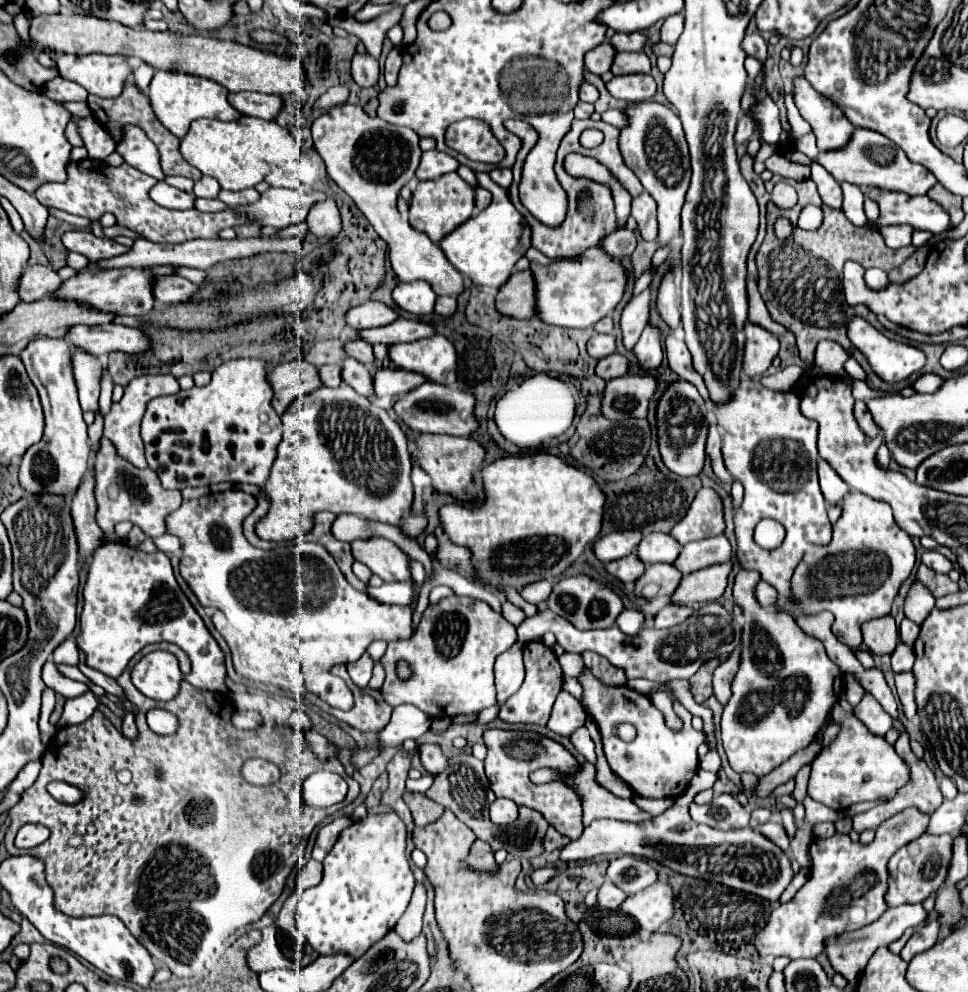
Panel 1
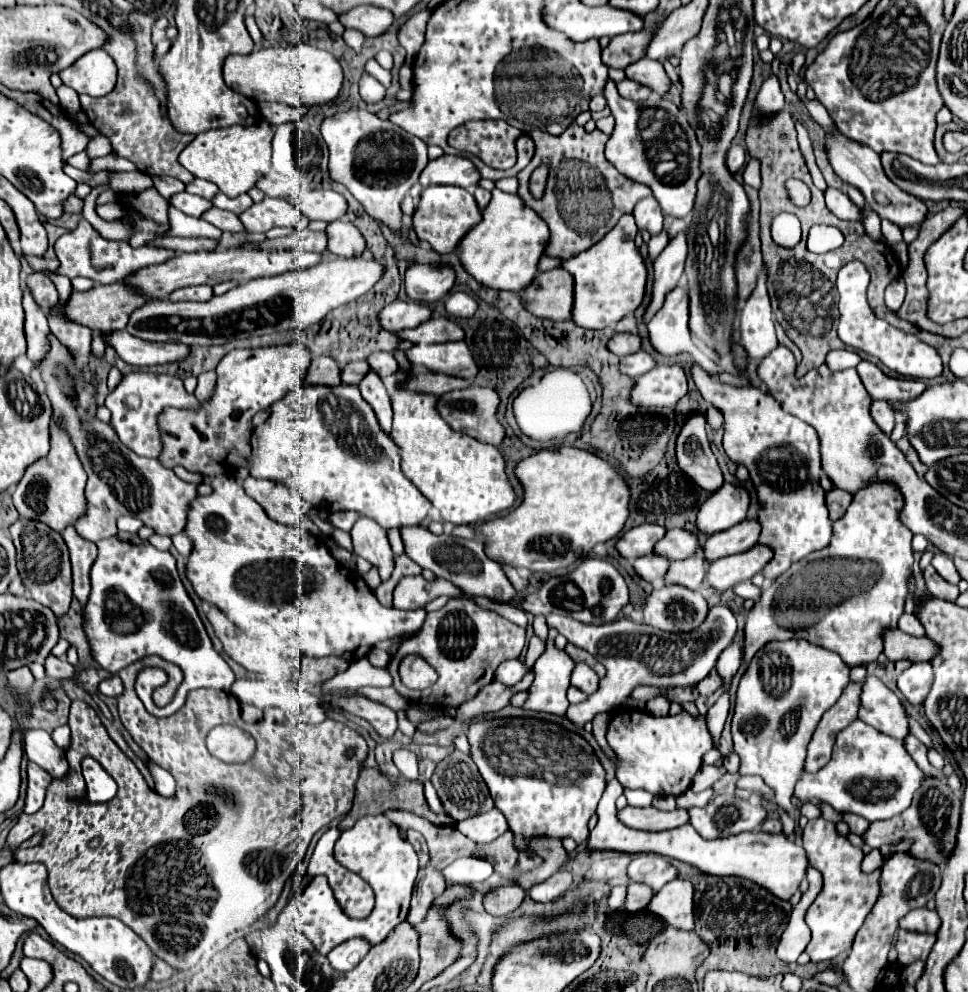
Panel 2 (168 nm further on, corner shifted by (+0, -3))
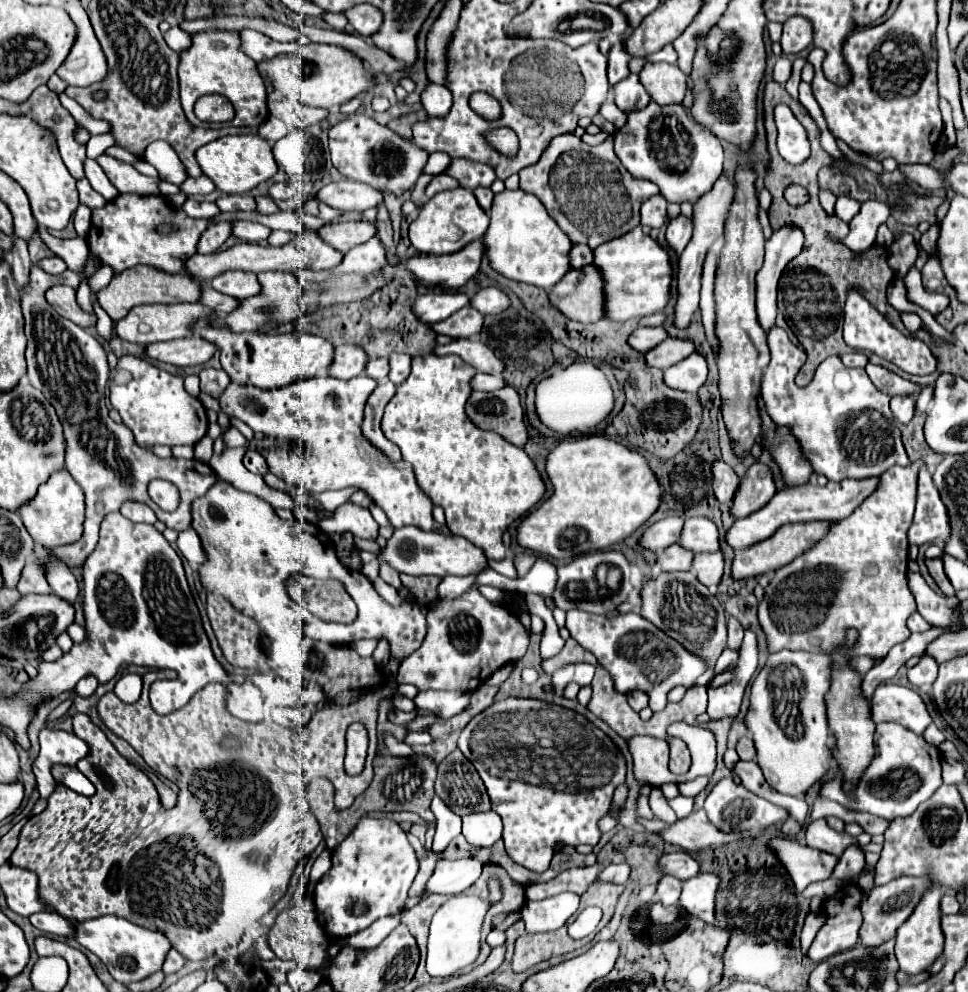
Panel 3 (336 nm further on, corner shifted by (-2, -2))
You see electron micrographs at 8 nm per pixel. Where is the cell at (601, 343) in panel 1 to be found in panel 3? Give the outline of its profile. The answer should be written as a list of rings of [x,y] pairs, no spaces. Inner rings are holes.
[[[639,327],[631,333],[629,337],[629,345],[635,347],[637,351],[649,351],[655,345],[659,345],[661,341],[665,341],[669,335],[663,327]]]

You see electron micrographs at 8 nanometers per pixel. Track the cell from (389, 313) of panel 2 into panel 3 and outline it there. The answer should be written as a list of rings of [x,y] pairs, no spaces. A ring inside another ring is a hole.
[[[425,293],[417,297],[413,311],[423,323],[439,323],[469,305],[469,301],[471,297],[465,293]]]

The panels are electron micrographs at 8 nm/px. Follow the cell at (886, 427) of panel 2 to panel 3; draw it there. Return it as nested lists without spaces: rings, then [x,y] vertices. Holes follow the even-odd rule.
[[[905,395],[905,397],[891,397],[891,411],[901,423],[909,423],[915,415],[915,397]]]

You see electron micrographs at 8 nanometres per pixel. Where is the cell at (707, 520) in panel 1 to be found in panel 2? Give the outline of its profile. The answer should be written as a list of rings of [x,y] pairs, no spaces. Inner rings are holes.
[[[723,484],[715,490],[699,508],[697,530],[705,536],[723,532],[745,520],[749,506],[749,494],[735,484]]]

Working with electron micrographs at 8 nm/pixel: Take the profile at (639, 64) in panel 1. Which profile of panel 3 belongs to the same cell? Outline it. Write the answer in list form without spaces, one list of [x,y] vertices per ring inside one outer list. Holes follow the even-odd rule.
[[[647,63],[639,73],[643,87],[659,105],[681,103],[687,93],[687,75],[669,63]]]

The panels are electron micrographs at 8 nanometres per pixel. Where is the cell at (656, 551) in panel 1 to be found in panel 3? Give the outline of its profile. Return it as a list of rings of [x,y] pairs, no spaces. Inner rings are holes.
[[[691,517],[685,521],[679,543],[693,553],[715,553],[719,551],[717,525],[707,517]]]

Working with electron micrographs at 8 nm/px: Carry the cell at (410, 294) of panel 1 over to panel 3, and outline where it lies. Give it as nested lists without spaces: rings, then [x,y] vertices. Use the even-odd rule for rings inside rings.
[[[477,239],[451,255],[421,255],[407,259],[403,269],[409,269],[425,289],[459,289],[479,271],[483,257],[485,245],[483,239]]]

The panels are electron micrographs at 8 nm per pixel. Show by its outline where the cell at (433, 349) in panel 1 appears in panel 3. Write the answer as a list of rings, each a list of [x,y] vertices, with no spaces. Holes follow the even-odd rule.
[[[457,339],[447,345],[435,347],[437,355],[459,355],[463,361],[473,365],[481,373],[491,373],[491,375],[501,375],[505,371],[505,363],[481,341],[471,341],[471,339]]]

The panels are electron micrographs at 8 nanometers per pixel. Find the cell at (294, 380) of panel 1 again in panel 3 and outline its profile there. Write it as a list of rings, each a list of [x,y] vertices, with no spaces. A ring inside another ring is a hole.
[[[341,345],[335,349],[335,361],[329,367],[329,375],[337,379],[353,379],[365,373],[367,355],[359,345]]]

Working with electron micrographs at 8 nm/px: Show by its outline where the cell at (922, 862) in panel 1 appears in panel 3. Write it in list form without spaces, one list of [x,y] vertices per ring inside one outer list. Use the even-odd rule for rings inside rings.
[[[899,877],[887,885],[875,887],[869,893],[865,893],[863,901],[861,901],[861,913],[863,913],[863,925],[859,931],[861,943],[865,947],[879,947],[881,943],[893,939],[897,927],[913,913],[913,909],[917,907],[917,903],[927,887],[929,887],[927,877]]]

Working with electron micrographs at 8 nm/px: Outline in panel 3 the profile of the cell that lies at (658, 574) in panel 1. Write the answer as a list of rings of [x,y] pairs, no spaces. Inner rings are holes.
[[[697,553],[693,561],[693,571],[697,573],[699,581],[707,587],[717,587],[721,583],[725,569],[723,553]]]

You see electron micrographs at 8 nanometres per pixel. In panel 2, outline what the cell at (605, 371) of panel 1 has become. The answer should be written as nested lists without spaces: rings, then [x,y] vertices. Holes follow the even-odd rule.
[[[635,352],[631,356],[623,356],[619,360],[619,372],[627,374],[631,378],[639,378],[645,372],[649,372],[655,366],[655,360],[647,352]]]

